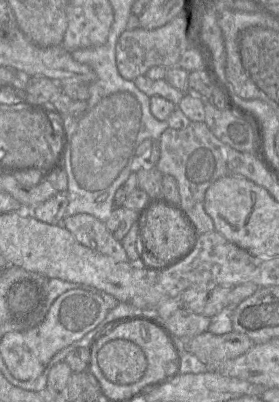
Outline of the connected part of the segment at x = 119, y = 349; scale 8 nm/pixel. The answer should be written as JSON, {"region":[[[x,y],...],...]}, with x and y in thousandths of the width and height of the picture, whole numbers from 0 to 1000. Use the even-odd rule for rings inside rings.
{"region":[[[452,843],[384,851],[355,871],[348,896],[376,938],[427,958],[491,950],[527,915],[527,896],[505,863]]]}

